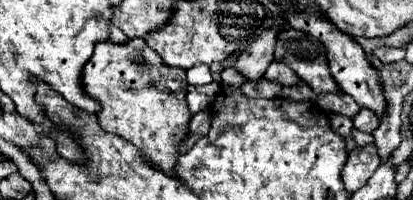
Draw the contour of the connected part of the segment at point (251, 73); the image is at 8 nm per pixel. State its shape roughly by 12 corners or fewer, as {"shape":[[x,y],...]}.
{"shape":[[282,26],[262,32],[234,66],[256,82],[274,60],[276,34]]}

